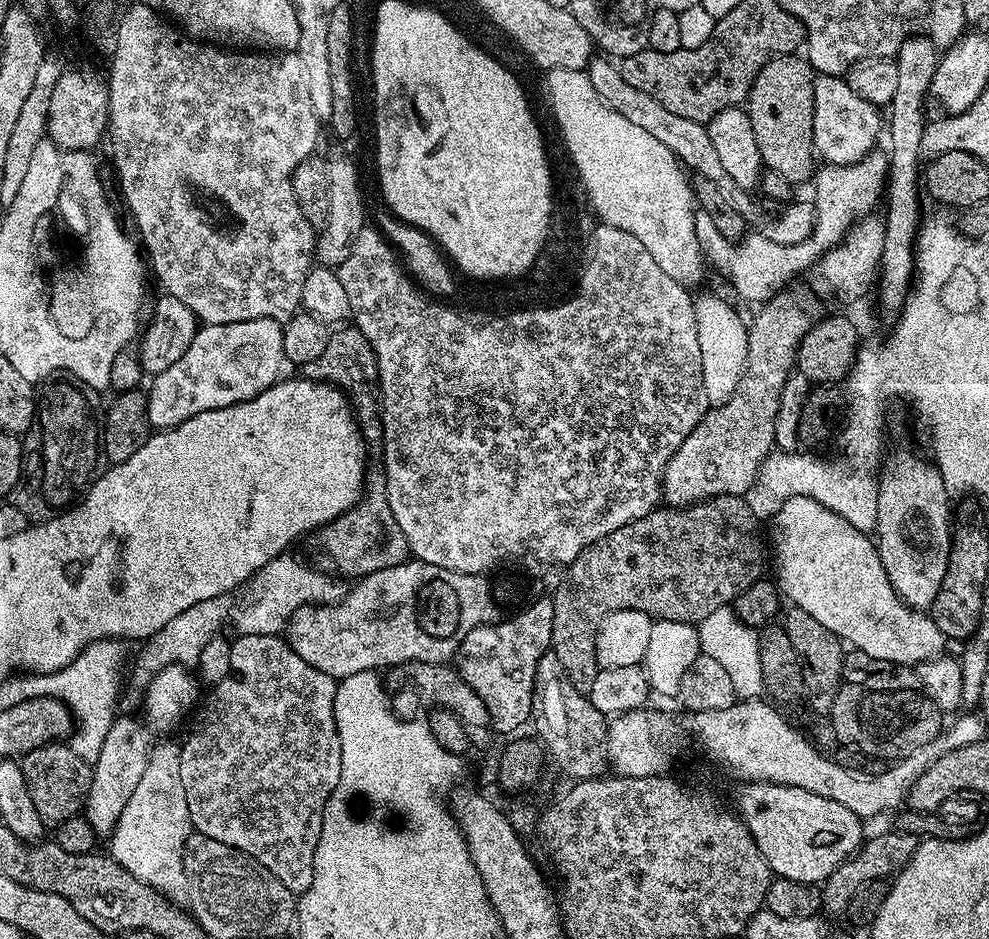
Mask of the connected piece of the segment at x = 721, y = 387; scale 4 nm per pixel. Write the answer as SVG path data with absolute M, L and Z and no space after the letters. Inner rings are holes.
M715 294L697 295L692 301L698 322L698 347L702 349L702 382L709 405L724 404L734 394L746 366L748 329L738 314Z

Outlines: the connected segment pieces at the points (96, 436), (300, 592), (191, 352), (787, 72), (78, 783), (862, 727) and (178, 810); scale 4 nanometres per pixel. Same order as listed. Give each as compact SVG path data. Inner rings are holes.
M52 378L39 389L36 421L23 437L22 474L10 497L10 503L22 510L29 522L67 512L96 479L96 459L102 456L102 428L97 417L92 417L92 399L93 393L75 378Z
M285 554L272 559L252 576L246 586L248 595L242 598L238 594L219 596L182 610L177 617L170 618L158 634L149 637L143 643L142 656L134 670L135 688L140 692L145 691L153 677L168 665L178 663L185 666L195 665L206 643L215 639L228 621L232 621L239 635L279 635L298 609L310 604L334 604L343 599L348 592L345 581L329 573L326 574L292 557L292 554Z
M270 318L201 325L191 339L190 346L186 348L186 353L182 354L174 365L151 379L152 386L146 394L149 425L156 430L172 428L200 413L205 413L206 410L222 409L262 394L262 390L266 390L281 379L280 367L285 367L286 364L282 346L283 337L284 324Z
M803 55L776 56L754 78L748 92L746 111L754 126L754 139L758 141L761 165L774 174L782 174L786 182L799 186L803 180L814 176L814 126L815 86L811 64Z
M57 742L44 744L40 748L30 750L24 756L19 757L18 763L22 774L26 778L26 790L30 790L30 798L38 810L38 818L42 818L45 826L55 826L66 822L66 818L79 816L84 811L84 802L88 799L90 782L92 781L93 765L87 764L67 743Z
M849 651L844 658L844 675L840 682L840 689L832 699L832 732L844 744L853 744L860 752L868 756L877 756L884 762L899 762L910 755L914 750L934 742L942 731L942 713L940 707L931 700L924 687L920 684L920 678L911 667L895 664L894 662L882 662L870 658L864 652Z
M146 772L142 774L142 782L138 782L134 794L130 794L130 802L126 802L126 810L122 810L116 828L110 834L110 855L130 874L134 874L134 878L156 889L169 900L180 902L188 895L188 883L184 874L184 843L192 831L192 823L188 821L186 790L182 790L182 778L176 780L176 772L172 772L172 776L152 776L152 772Z

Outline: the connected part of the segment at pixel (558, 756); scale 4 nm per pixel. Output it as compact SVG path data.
M553 652L538 658L538 670L534 674L532 691L532 720L541 728L538 733L547 755L556 759L556 764L572 776L573 781L594 780L605 775L608 762L609 721L588 701L587 695L580 692L566 678L562 662Z

